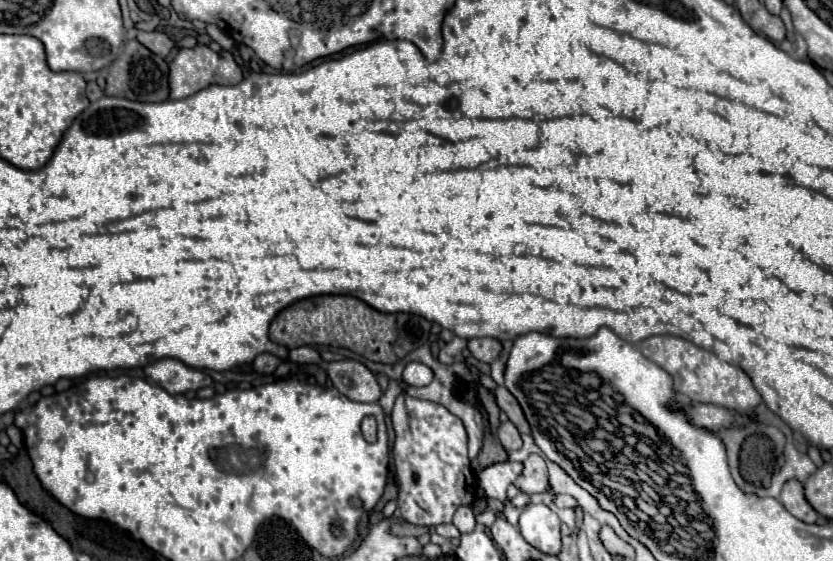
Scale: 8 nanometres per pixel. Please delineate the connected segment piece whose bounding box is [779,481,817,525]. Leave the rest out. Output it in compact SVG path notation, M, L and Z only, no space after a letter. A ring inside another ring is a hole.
M787 481L785 487L783 487L783 491L781 491L779 501L799 521L809 523L809 525L817 521L817 511L813 511L813 507L809 507L809 503L805 501L803 487L801 487L799 481Z

